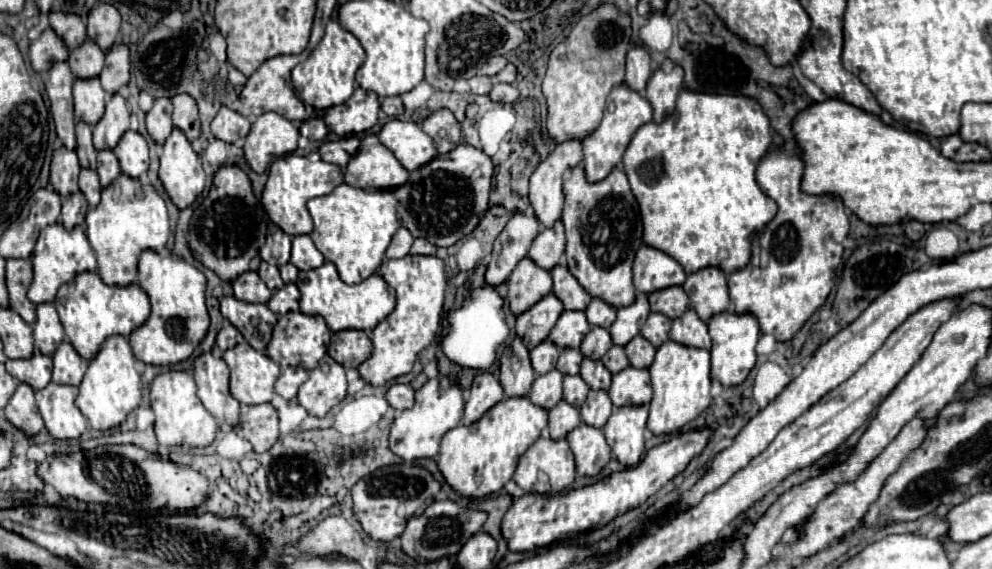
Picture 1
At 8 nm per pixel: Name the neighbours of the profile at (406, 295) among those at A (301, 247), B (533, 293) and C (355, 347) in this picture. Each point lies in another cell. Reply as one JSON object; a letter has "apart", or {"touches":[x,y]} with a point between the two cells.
{"A":"apart","B":"apart","C":{"touches":[370,352]}}

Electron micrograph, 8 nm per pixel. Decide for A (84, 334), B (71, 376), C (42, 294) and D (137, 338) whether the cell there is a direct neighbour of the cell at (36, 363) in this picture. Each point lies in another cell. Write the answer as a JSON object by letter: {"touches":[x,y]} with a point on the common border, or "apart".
{"A":"apart","B":{"touches":[52,367]},"C":"apart","D":"apart"}

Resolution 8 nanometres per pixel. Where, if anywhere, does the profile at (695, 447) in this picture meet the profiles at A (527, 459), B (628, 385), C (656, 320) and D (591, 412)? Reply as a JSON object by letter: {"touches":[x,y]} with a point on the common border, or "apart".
{"A":{"touches":[548,493]},"B":"apart","C":"apart","D":"apart"}

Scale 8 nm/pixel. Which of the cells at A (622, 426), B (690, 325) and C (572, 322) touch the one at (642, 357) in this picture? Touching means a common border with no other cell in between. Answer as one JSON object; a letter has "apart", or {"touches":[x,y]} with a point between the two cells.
{"A":"apart","B":"apart","C":"apart"}

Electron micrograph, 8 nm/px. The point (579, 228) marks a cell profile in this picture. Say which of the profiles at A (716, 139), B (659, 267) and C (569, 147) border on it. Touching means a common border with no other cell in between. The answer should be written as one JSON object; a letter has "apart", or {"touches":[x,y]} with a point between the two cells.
{"A":{"touches":[636,201]},"B":{"touches":[631,269]},"C":{"touches":[563,197]}}

